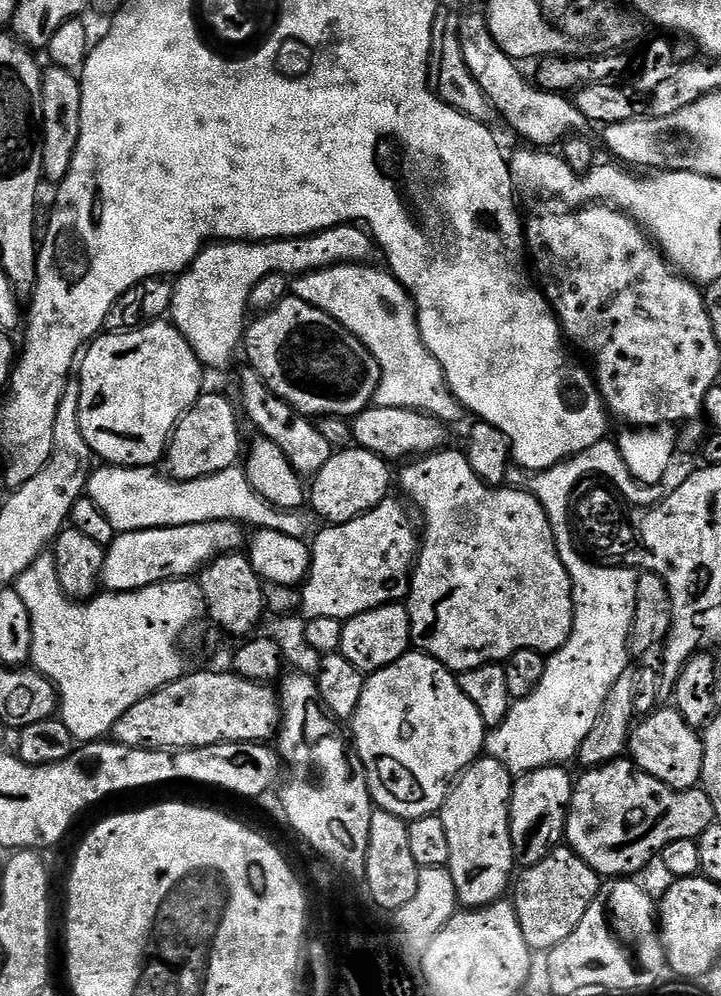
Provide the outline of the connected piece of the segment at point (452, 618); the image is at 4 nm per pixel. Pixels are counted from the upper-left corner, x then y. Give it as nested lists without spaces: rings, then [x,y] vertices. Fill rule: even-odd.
[[[437,450],[429,452],[427,456],[413,459],[405,463],[401,472],[398,472],[398,488],[405,492],[414,503],[420,507],[420,512],[424,515],[424,520],[428,523],[428,529],[418,544],[418,555],[412,570],[408,594],[406,597],[406,607],[410,614],[410,630],[412,631],[412,644],[421,652],[428,656],[433,656],[438,662],[442,662],[457,674],[466,670],[474,670],[478,666],[487,664],[499,664],[507,662],[518,650],[534,650],[551,654],[561,648],[570,638],[572,629],[572,619],[574,618],[574,602],[572,601],[572,583],[570,574],[558,554],[558,546],[554,538],[554,530],[550,526],[550,518],[538,502],[538,498],[531,492],[520,486],[500,486],[493,487],[491,484],[484,484],[474,470],[470,470],[470,462],[463,451],[448,452],[449,450]]]

